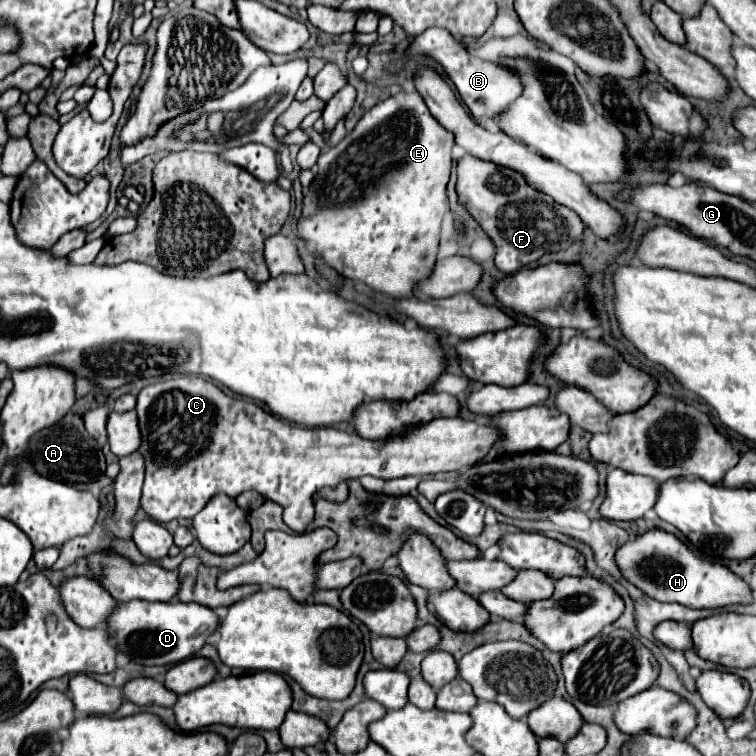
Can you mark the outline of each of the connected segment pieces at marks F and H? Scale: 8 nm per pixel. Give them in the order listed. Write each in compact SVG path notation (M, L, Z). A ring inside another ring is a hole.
M468 153L458 161L456 169L458 199L466 207L466 211L480 223L486 235L494 241L494 261L500 271L512 275L518 269L538 261L546 253L554 253L574 245L582 235L584 223L580 221L580 217L572 209L558 205L552 197L534 191L518 171L498 167L488 161L480 161Z
M650 529L644 535L628 539L616 551L614 561L628 583L636 585L646 597L662 603L680 603L692 609L716 609L752 601L750 587L726 565L696 555L684 541L662 529ZM648 565L650 571L646 573Z

